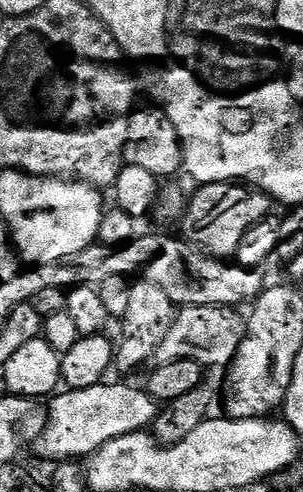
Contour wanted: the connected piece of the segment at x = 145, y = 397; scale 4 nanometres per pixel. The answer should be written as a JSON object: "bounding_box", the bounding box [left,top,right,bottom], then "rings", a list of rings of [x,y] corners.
{"bounding_box":[34,383,160,462],"rings":[[[110,383],[59,391],[49,401],[51,404],[46,412],[46,425],[34,444],[35,454],[53,462],[88,458],[100,446],[104,446],[104,442],[149,429],[157,421],[160,408],[149,392],[141,387],[129,388],[126,384]]]}

